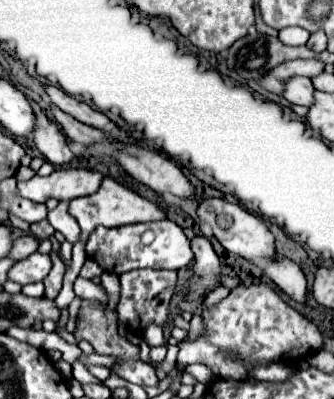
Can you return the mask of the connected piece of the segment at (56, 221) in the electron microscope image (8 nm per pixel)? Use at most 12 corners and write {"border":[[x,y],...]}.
{"border":[[60,202],[46,220],[70,244],[78,240],[78,224],[68,214],[68,202]]}

